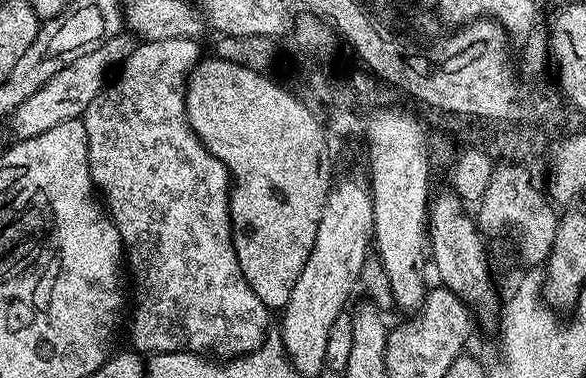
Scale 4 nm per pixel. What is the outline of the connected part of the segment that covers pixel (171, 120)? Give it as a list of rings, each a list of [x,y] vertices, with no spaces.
[[[187,38],[146,40],[138,43],[132,54],[125,59],[125,63],[120,65],[112,83],[106,87],[104,92],[98,94],[95,102],[91,102],[91,106],[87,106],[83,117],[87,130],[87,154],[89,155],[89,169],[93,186],[103,197],[104,207],[119,230],[121,247],[127,257],[128,271],[129,268],[133,271],[133,292],[137,295],[137,305],[133,308],[133,321],[129,324],[129,336],[133,339],[132,347],[142,354],[199,352],[212,354],[217,358],[245,356],[249,352],[254,352],[271,332],[271,328],[269,328],[270,309],[266,308],[265,303],[259,298],[259,294],[255,294],[255,290],[251,290],[247,278],[243,276],[237,251],[233,245],[235,228],[229,214],[229,189],[231,187],[229,169],[225,167],[224,162],[216,160],[203,141],[194,134],[193,127],[189,125],[189,119],[185,113],[185,86],[189,83],[189,75],[202,59],[201,46],[198,41]]]

